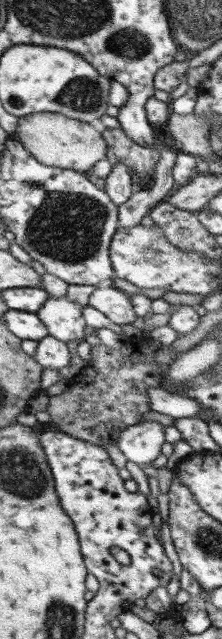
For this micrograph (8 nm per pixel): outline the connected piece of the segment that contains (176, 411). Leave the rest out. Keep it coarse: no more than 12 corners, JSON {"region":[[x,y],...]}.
{"region":[[163,388],[146,389],[148,409],[199,419],[201,405]]}

